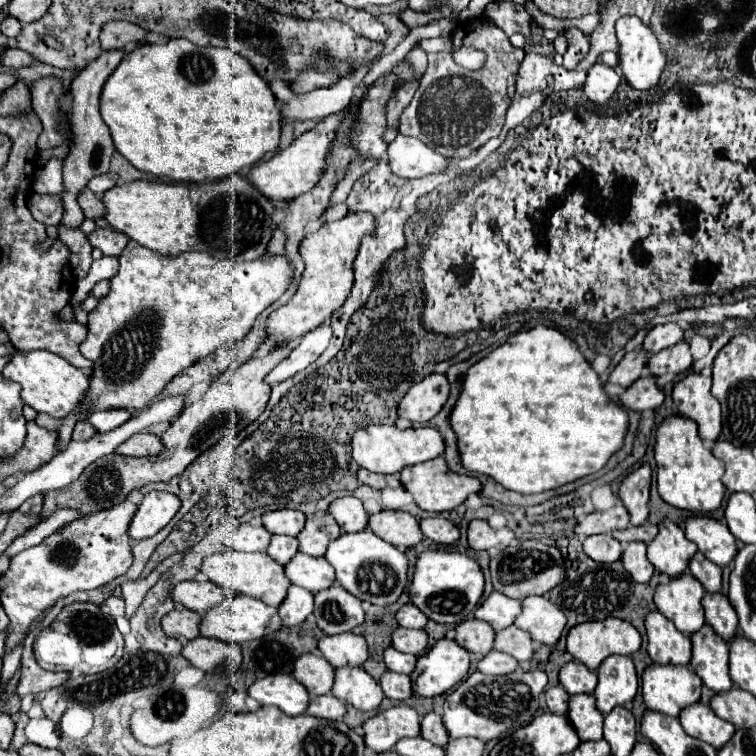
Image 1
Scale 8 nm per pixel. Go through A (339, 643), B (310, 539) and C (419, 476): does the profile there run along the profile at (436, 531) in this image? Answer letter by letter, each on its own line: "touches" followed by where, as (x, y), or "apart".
A: apart
B: apart
C: touches (438, 513)

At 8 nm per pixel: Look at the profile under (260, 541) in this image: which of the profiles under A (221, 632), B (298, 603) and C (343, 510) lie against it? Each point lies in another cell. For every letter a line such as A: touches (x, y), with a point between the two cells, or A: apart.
A: apart
B: apart
C: apart

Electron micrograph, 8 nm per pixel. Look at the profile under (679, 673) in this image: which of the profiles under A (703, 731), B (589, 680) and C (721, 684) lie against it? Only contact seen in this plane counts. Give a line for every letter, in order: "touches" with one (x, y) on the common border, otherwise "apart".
A: touches (687, 706)
B: apart
C: touches (696, 674)

